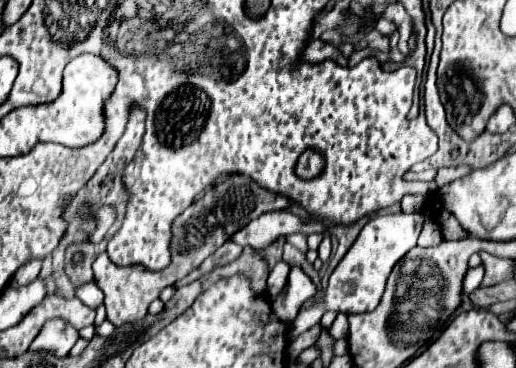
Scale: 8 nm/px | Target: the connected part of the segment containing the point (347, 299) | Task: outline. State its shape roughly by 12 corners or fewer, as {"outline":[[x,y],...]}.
{"outline":[[421,212],[371,218],[292,342],[329,310],[375,310],[393,266],[417,244]]}

